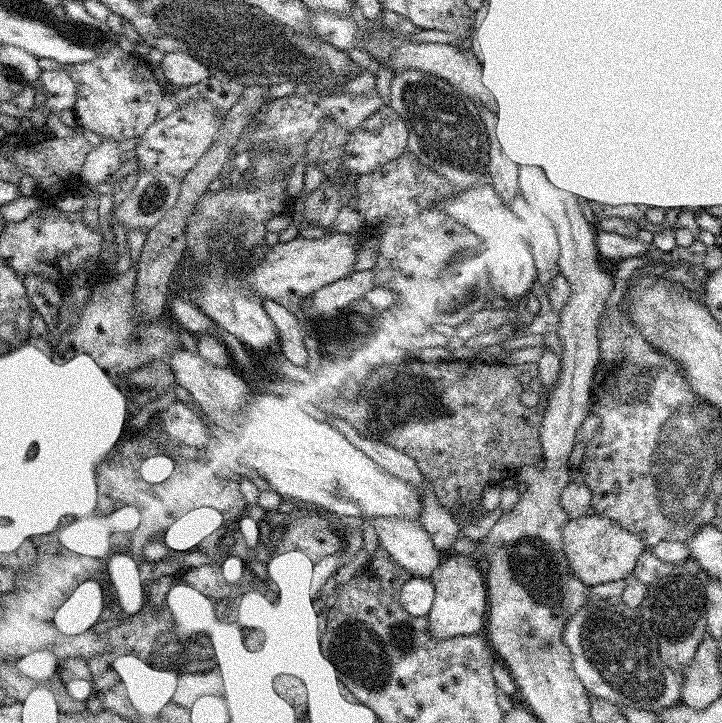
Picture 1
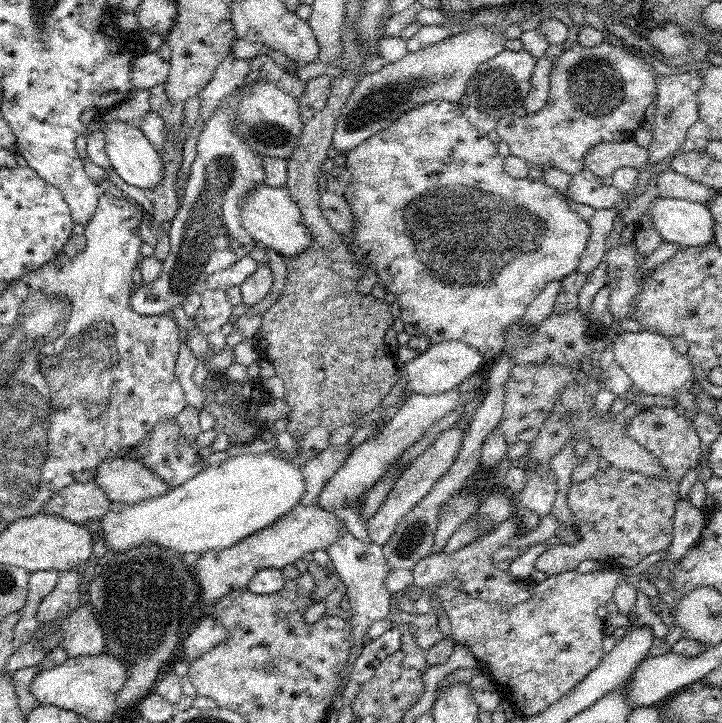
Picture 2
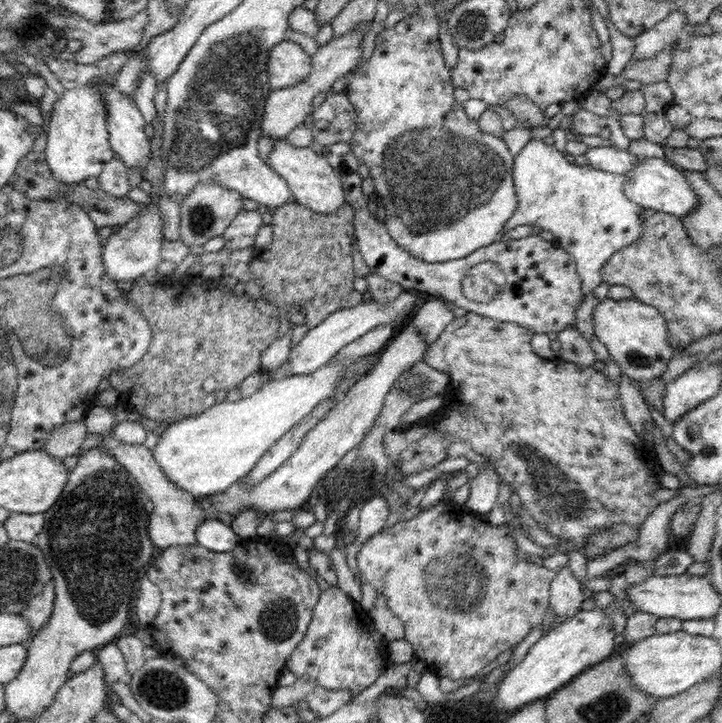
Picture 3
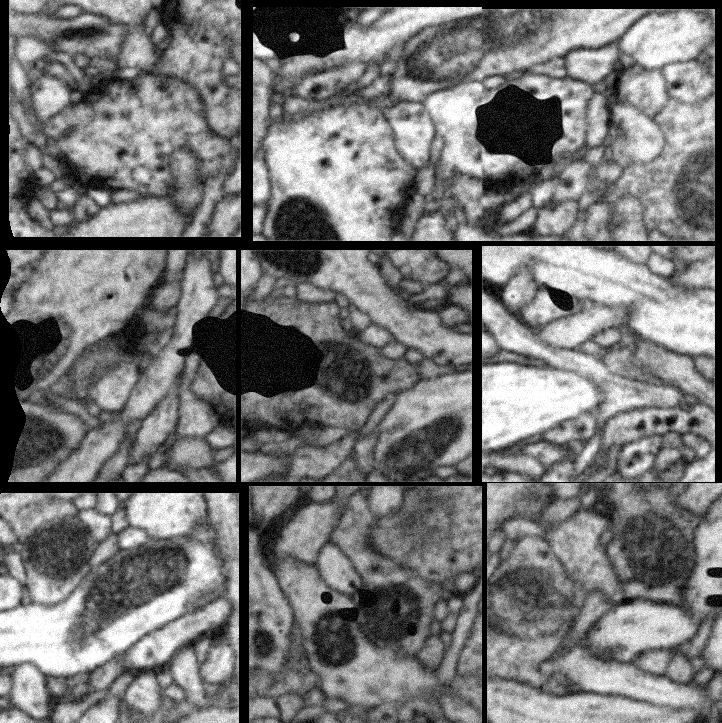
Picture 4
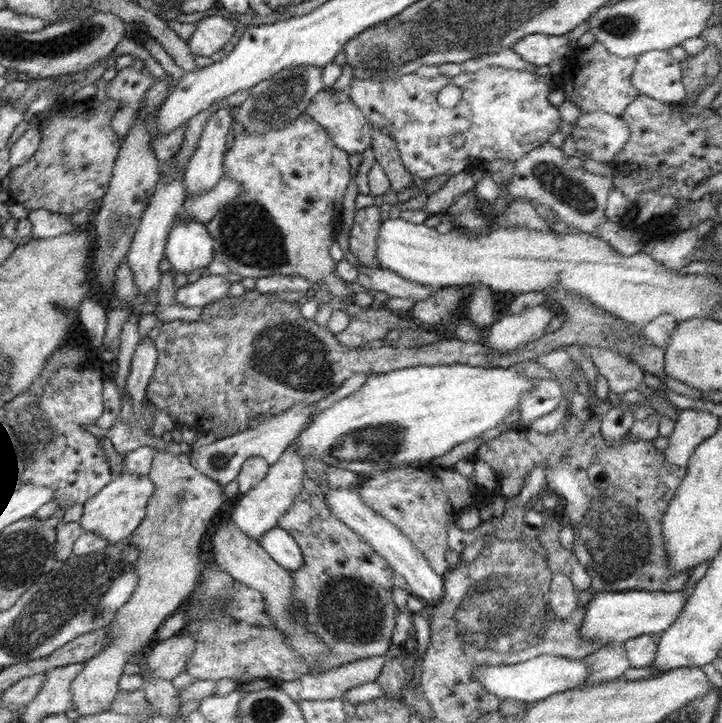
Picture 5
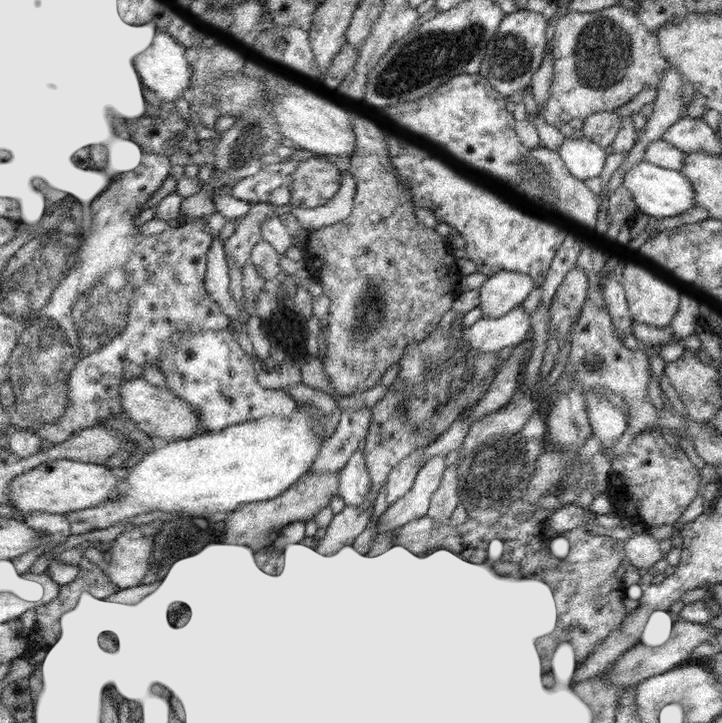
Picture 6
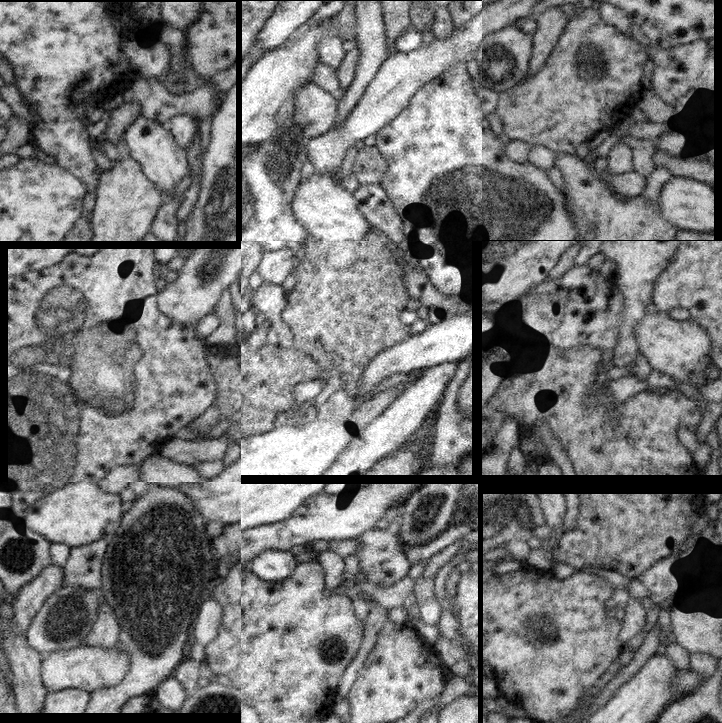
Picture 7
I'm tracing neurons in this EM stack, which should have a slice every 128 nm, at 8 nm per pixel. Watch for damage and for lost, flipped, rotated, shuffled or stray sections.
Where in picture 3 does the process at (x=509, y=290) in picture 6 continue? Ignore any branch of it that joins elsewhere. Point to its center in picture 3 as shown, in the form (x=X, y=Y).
(x=320, y=345)

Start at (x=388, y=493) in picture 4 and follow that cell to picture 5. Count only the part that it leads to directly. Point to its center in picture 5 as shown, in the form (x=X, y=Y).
(x=405, y=561)

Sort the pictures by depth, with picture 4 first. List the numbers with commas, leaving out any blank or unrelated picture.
4, 5, 1, 3, 7, 2, 6

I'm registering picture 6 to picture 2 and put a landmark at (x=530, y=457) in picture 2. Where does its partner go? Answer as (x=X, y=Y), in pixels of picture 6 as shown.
(x=556, y=398)

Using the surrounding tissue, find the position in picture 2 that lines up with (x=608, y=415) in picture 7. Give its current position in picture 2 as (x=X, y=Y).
(x=599, y=439)

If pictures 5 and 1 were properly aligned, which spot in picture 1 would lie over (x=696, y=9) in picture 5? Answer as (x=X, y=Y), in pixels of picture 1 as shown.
(x=23, y=21)

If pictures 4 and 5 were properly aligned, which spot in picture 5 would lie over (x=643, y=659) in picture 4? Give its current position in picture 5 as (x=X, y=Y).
(x=610, y=653)

